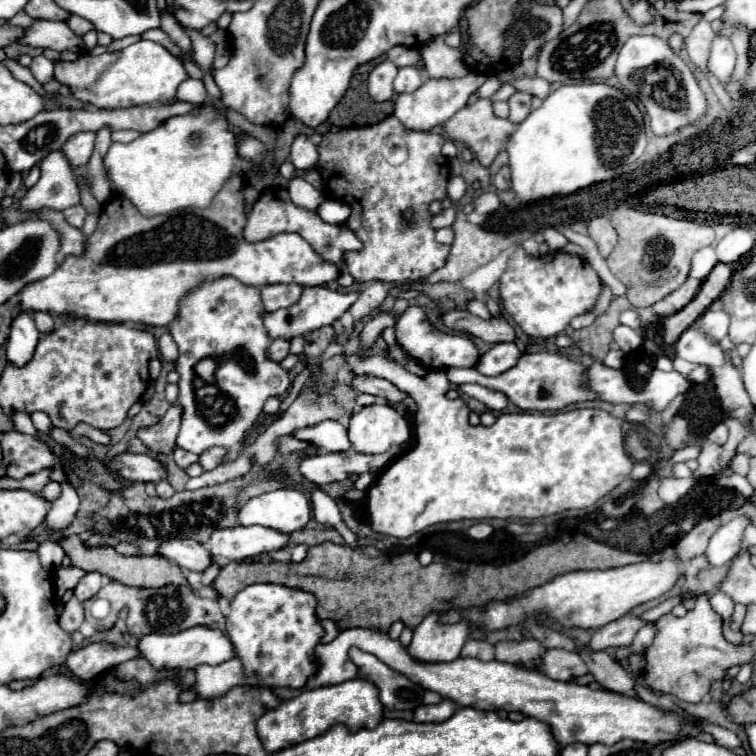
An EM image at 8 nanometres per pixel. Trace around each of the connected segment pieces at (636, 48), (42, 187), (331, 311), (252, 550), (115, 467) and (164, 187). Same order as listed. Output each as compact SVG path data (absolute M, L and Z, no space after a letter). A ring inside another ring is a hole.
M631 36L619 52L619 58L615 64L615 76L619 78L619 84L625 92L629 92L631 96L635 96L637 92L639 102L645 106L651 118L651 130L655 136L673 134L679 128L693 122L691 118L701 118L705 114L707 100L701 88L697 86L697 80L693 78L689 66L669 48L665 40L657 36ZM665 70L671 70L671 74ZM667 116L669 116L669 122L667 122Z
M53 150L41 160L41 178L21 200L23 212L37 212L41 208L65 210L81 202L77 182L73 180L71 164L63 152Z
M305 288L303 290L303 296L297 304L293 304L291 308L287 310L275 310L275 312L269 312L265 316L265 328L269 332L271 338L293 338L293 336L299 336L299 334L309 334L321 326L327 326L327 324L333 324L353 302L357 300L357 292L351 292L351 294L339 294L335 290L329 290L329 288Z
M235 526L213 530L211 538L205 542L205 548L213 556L223 556L227 560L245 560L261 552L279 550L289 542L287 534L281 534L263 526Z
M121 452L111 458L107 468L129 482L159 482L167 476L165 464L147 454Z
M203 106L199 116L173 116L129 144L113 142L103 158L107 178L143 216L169 214L191 206L207 208L229 176L241 172L251 176L257 172L257 168L251 168L249 162L237 156L237 140L227 128L229 122L211 106Z

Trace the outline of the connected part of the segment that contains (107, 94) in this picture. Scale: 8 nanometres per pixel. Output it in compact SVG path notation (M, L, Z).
M141 40L123 50L103 56L81 54L75 62L59 60L55 62L55 80L67 86L71 94L83 104L93 104L101 110L115 110L139 104L163 104L175 98L177 86L187 78L181 60L151 40Z

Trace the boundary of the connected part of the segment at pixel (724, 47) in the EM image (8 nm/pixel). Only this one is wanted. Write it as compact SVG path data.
M717 34L711 52L709 52L709 62L707 62L709 74L713 74L723 86L733 80L733 70L735 70L735 48L727 36Z

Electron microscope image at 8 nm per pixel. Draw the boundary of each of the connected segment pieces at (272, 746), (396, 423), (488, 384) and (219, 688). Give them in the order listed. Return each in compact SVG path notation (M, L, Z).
M355 678L333 686L319 686L311 690L303 690L299 696L289 700L279 700L277 708L265 710L265 714L257 720L257 736L267 754L283 750L287 746L299 744L303 740L311 740L337 722L343 724L349 732L357 732L361 728L375 728L383 718L383 706L377 698L375 684Z
M391 404L365 406L349 422L349 440L363 454L383 454L393 446L403 446L409 436L409 422Z
M537 352L537 354L523 354L519 362L499 374L499 376L481 376L475 368L449 368L449 382L451 384L479 384L495 392L503 392L517 408L521 410L559 410L569 404L581 402L581 400L593 400L597 398L589 388L587 388L587 376L585 368L569 358L563 358L559 354L551 352Z
M231 658L227 662L221 662L217 666L197 666L197 682L193 684L193 690L199 698L215 698L223 696L227 690L239 684L257 686L255 676L247 676L243 672L241 660Z

